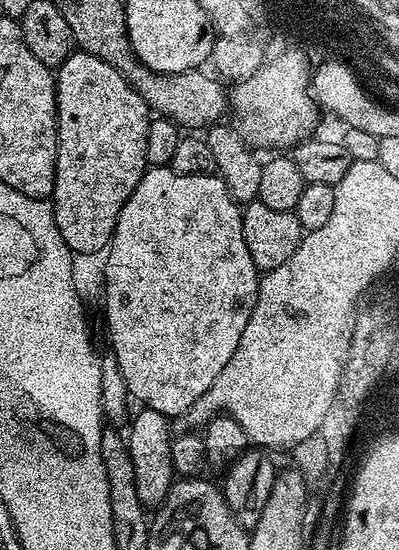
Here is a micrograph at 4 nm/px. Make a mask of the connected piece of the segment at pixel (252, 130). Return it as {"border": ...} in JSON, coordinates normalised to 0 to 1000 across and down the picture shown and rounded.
{"border":[[[734,96],[712,107],[689,104],[654,118],[614,145],[596,145],[579,160],[579,211],[589,220],[594,242],[614,260],[637,271],[732,273],[742,262],[787,245],[799,196],[779,189],[779,178],[754,165],[762,144],[762,109],[757,100]]]}

